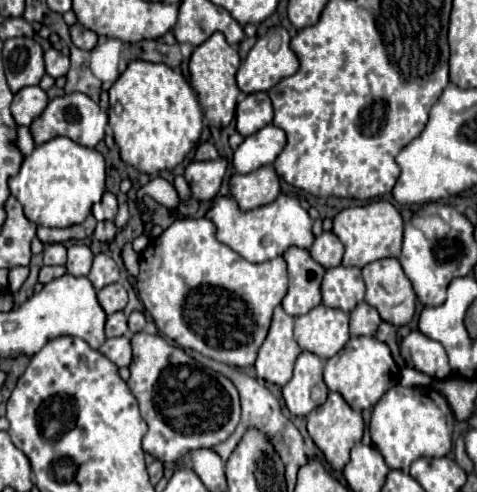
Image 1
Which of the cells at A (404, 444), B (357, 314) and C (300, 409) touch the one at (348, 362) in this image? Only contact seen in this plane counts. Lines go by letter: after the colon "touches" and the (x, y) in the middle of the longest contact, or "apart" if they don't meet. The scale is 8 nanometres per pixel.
A: touches (383, 394)
B: touches (362, 335)
C: touches (323, 378)

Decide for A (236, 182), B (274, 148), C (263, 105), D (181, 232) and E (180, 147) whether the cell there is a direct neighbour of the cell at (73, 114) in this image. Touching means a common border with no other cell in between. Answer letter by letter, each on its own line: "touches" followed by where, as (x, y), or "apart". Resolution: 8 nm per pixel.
A: apart
B: apart
C: apart
D: apart
E: touches (108, 119)

